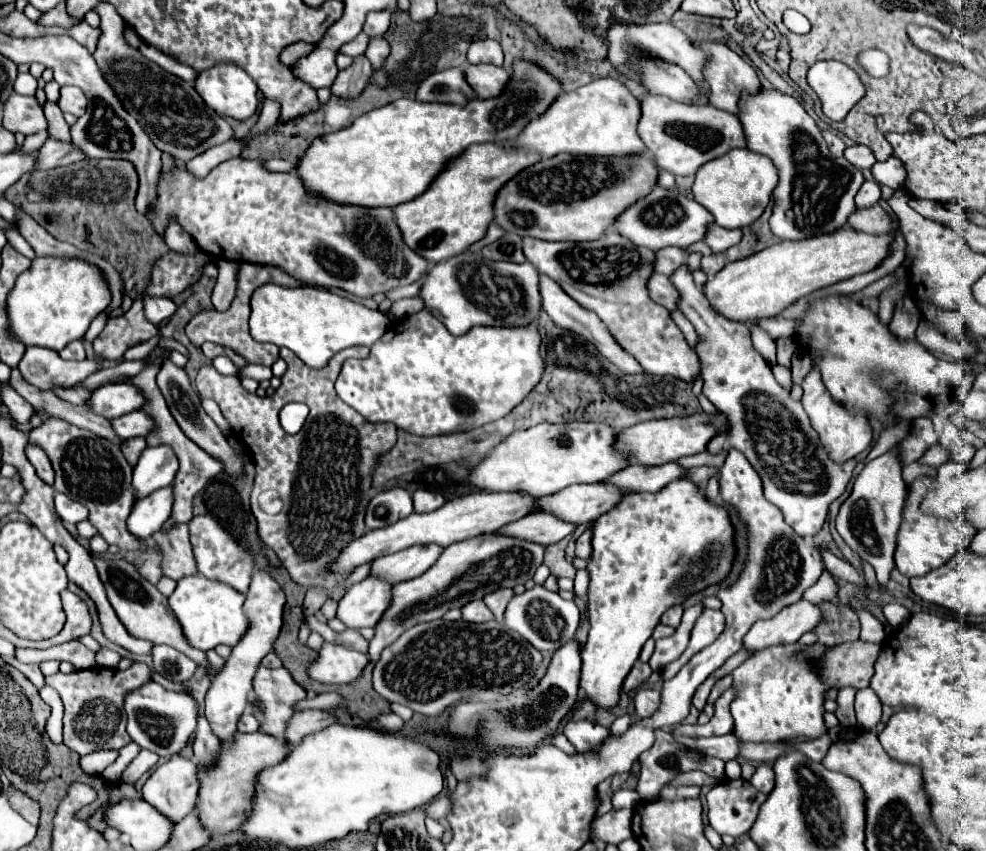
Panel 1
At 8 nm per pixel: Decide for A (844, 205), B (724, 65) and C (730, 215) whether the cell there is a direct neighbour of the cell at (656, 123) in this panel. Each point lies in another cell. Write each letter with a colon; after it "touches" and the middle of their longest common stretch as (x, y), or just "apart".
A: touches (743, 129)
B: touches (721, 108)
C: touches (719, 156)

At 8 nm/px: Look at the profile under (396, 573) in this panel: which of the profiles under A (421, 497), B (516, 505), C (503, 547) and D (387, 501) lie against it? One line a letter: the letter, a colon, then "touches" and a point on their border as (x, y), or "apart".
A: apart
B: touches (406, 548)
C: touches (421, 573)
D: apart

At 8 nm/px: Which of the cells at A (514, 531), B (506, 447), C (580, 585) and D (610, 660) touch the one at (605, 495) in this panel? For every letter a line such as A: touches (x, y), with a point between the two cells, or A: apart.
A: touches (555, 517)
B: touches (567, 486)
C: apart
D: touches (605, 511)

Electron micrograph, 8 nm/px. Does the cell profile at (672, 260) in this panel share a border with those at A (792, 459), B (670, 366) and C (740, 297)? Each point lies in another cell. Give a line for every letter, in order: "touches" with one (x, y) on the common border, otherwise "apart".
A: touches (676, 268)
B: touches (652, 261)
C: apart

